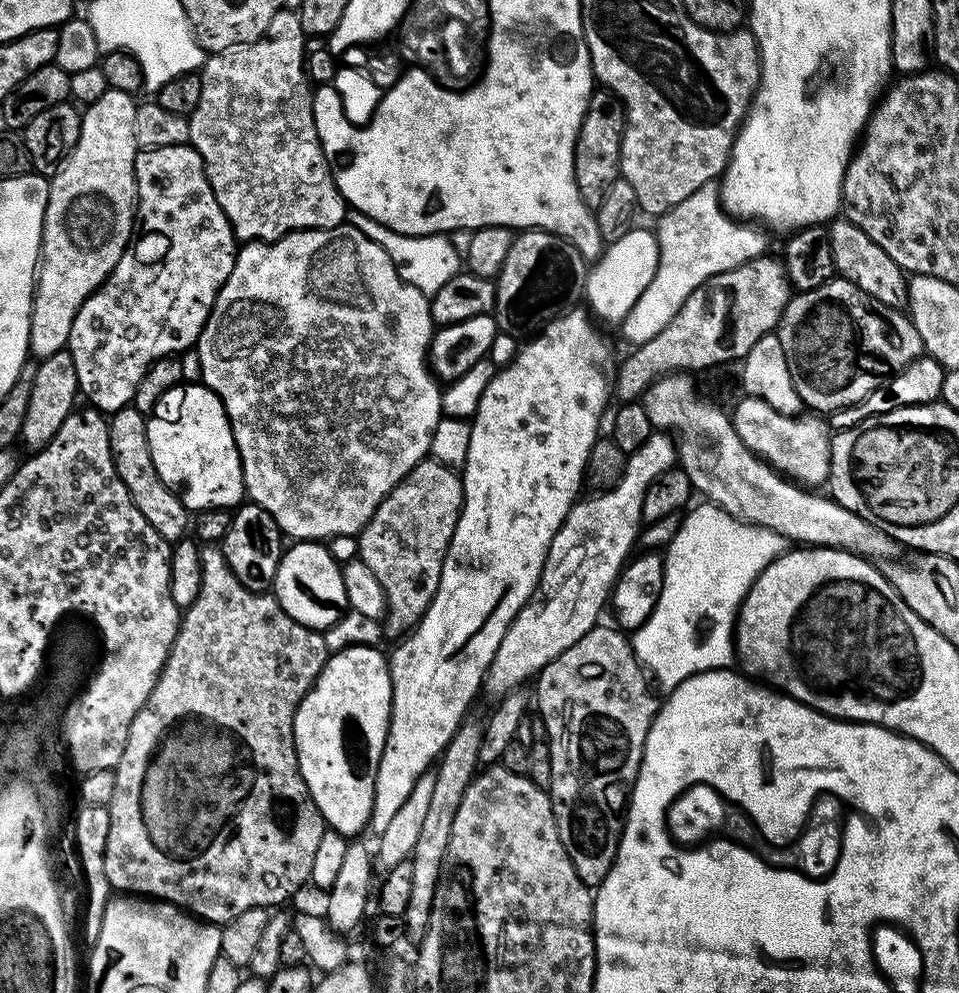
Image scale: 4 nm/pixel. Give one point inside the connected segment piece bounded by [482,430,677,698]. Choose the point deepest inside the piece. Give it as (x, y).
(588, 552)

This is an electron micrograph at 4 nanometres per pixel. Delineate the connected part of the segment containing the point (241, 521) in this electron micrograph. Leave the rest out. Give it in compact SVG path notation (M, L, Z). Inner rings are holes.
M244 502L232 512L230 530L226 530L222 541L222 551L230 570L242 582L244 588L252 592L267 593L276 583L276 571L282 555L282 533L278 522L262 506Z

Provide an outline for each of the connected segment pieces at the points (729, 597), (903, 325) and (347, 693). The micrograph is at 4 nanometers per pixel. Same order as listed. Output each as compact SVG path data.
M711 502L701 505L701 508L693 507L681 519L680 528L667 544L662 594L648 621L635 629L630 640L637 660L651 675L652 672L656 675L657 682L664 690L676 688L686 678L696 676L699 672L715 672L731 665L728 663L734 660L734 629L740 605L744 603L752 583L760 577L762 570L766 570L766 566L773 564L786 551L784 537L774 530L747 524Z
M831 278L817 288L797 291L788 301L786 310L782 310L782 318L776 323L774 334L778 342L782 342L782 354L786 354L790 378L794 382L794 390L798 390L801 405L808 407L809 404L816 414L831 414L864 400L889 376L920 359L924 352L918 330L901 309L886 306L878 302L878 298L870 298L866 290L843 278Z
M355 644L352 648L331 653L294 718L292 738L296 742L302 778L325 825L345 838L355 837L364 827L369 827L374 806L374 782L382 750L388 743L388 723L392 717L392 673L385 653L383 656L380 650L376 646Z

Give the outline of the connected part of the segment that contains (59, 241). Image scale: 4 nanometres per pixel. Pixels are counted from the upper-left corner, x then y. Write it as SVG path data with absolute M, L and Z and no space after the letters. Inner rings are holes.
M109 88L93 104L83 109L80 133L74 150L51 173L48 186L48 205L40 239L38 275L34 281L32 321L30 322L31 355L36 358L65 351L70 338L70 326L78 310L108 275L118 266L118 258L128 249L136 223L136 135L134 118L138 107L133 93Z

